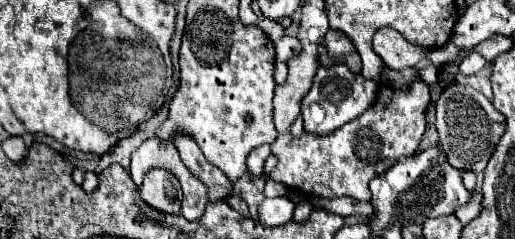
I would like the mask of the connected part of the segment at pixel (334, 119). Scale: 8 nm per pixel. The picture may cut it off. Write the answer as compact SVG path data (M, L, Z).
M343 63L319 65L311 89L307 91L305 99L301 99L303 129L319 137L333 133L341 125L359 117L373 103L375 99L373 95L377 93L377 89L379 89L379 81L371 81L371 79L365 79L363 75L355 75Z

